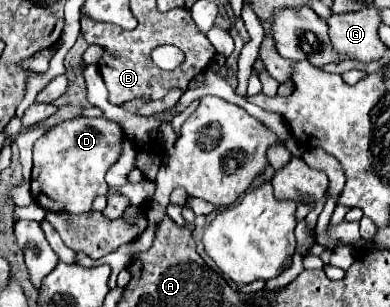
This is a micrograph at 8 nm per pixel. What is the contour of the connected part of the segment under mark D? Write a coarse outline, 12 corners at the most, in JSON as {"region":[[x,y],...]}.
{"region":[[75,117],[33,147],[31,195],[87,213],[107,195],[123,141],[107,117]]}

